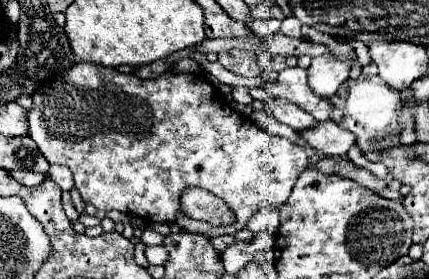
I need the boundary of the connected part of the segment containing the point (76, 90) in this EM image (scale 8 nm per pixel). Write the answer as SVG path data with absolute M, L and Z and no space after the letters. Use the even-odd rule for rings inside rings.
M74 63L64 75L62 79L54 79L50 81L48 85L42 85L40 89L34 91L32 95L32 101L34 101L34 107L26 113L28 117L28 137L34 139L34 143L38 145L38 149L42 151L42 155L48 159L48 163L58 163L58 165L66 165L72 175L74 175L74 183L76 183L76 189L80 191L82 199L86 203L92 203L96 209L102 209L102 211L110 211L110 209L116 209L116 211L122 211L122 213L130 213L130 215L138 215L140 219L144 221L160 221L160 223L176 223L180 227L184 227L186 231L192 231L192 233L200 233L208 239L212 237L218 237L218 235L232 235L234 231L238 229L244 229L248 219L262 207L280 207L288 195L290 195L294 186L296 177L310 165L310 159L306 155L306 151L288 141L288 139L282 139L282 137L276 137L276 135L270 135L266 133L262 127L258 127L256 123L252 123L250 119L238 115L228 101L224 101L218 93L214 93L216 87L212 87L204 75L200 73L164 73L160 75L158 79L140 79L138 75L126 75L126 73L120 73L116 69L104 69L100 65L94 65L94 63ZM188 187L202 187L210 193L214 193L216 197L220 197L236 215L236 221L232 225L222 225L222 227L214 227L206 221L196 221L191 219L182 213L180 209L180 197L184 193L184 189Z

